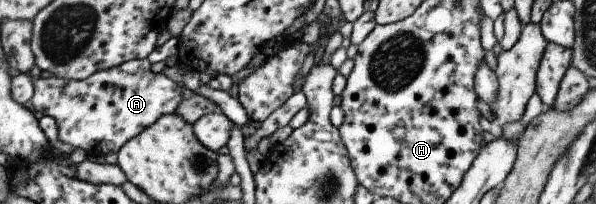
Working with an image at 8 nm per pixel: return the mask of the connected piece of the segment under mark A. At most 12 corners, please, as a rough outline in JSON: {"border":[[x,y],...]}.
{"border":[[147,58],[83,80],[36,77],[29,108],[87,155],[174,113]]}

